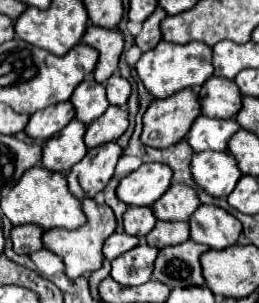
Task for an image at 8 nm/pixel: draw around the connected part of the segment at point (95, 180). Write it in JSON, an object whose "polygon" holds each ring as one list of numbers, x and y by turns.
{"polygon":[[105,143,89,149,87,155,79,163,75,163,67,173,69,191,77,199,93,199,113,177,121,153,123,149,117,143]]}

